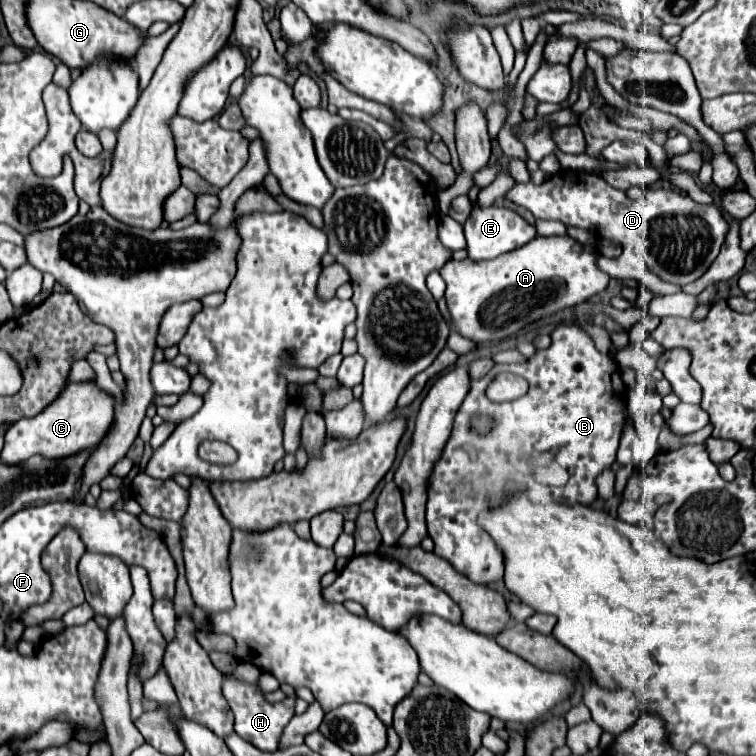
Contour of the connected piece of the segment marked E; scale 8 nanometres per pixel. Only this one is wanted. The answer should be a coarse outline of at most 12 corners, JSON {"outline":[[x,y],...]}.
{"outline":[[502,206],[464,224],[468,258],[490,260],[528,244],[536,228]]}

